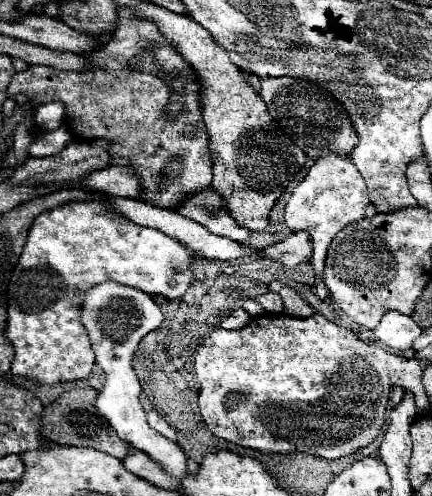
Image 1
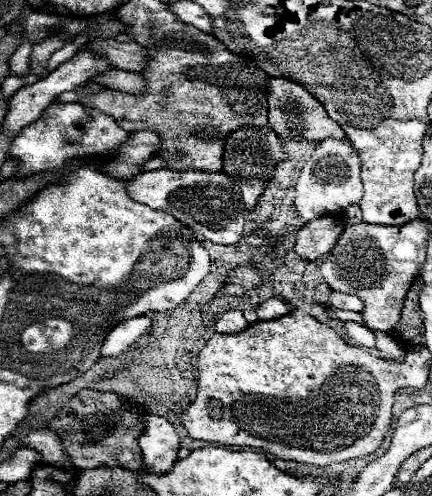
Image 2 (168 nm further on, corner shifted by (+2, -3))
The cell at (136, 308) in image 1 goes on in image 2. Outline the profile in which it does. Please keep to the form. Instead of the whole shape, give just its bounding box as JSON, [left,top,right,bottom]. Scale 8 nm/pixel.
[100,315,152,357]

